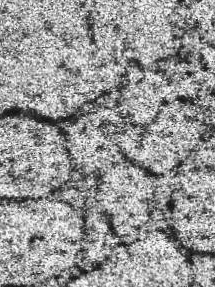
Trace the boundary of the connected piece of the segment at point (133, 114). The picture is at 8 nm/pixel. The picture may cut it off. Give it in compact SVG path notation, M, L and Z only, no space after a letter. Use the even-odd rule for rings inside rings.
M128 68L117 109L132 126L148 126L164 106L170 80L156 70Z

